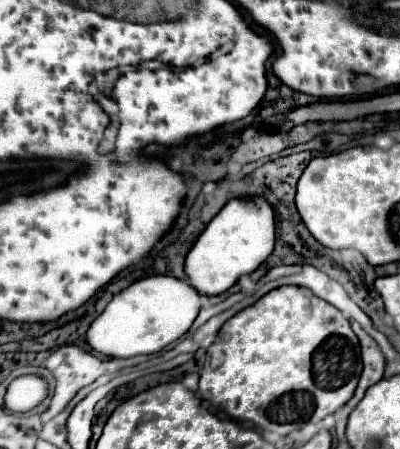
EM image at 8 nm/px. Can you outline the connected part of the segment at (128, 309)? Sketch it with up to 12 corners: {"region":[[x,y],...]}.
{"region":[[145,277],[89,325],[107,357],[153,355],[189,331],[201,295]]}

